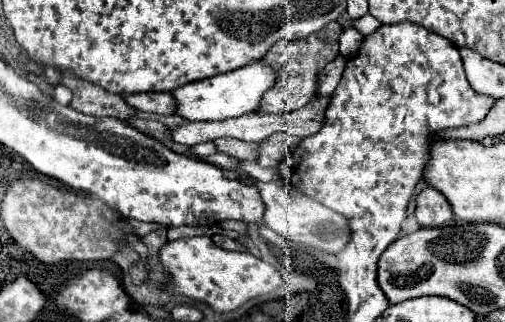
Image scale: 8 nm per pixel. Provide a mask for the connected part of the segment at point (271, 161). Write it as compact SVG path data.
M275 133L259 143L259 165L261 167L273 167L277 169L281 165L281 159L285 159L287 151L299 143L299 137L287 135L287 133Z

